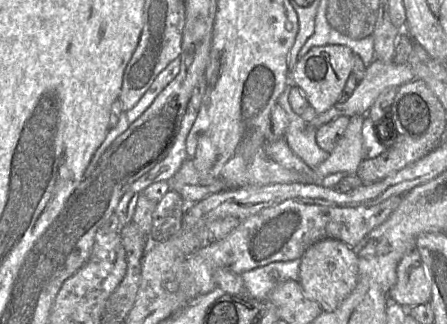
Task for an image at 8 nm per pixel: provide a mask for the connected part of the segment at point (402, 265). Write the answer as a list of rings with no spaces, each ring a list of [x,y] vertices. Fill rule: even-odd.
[[[419,252],[406,254],[397,266],[397,280],[388,293],[390,302],[406,308],[429,303],[431,287]]]

